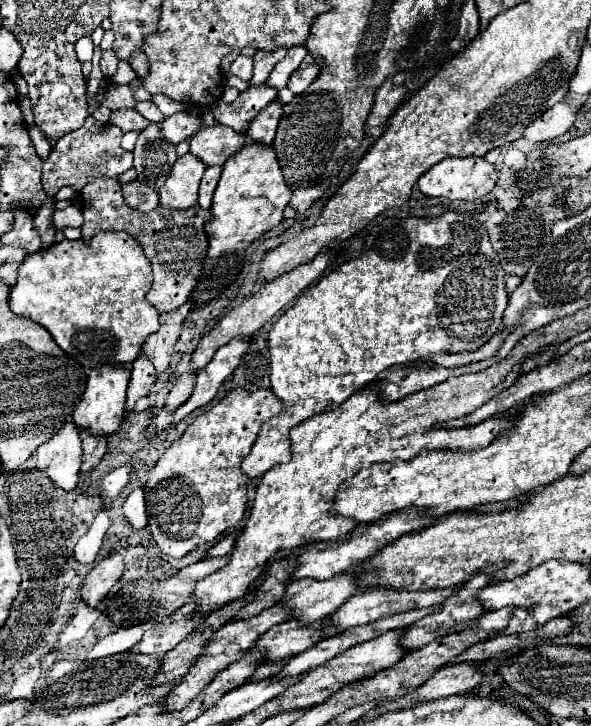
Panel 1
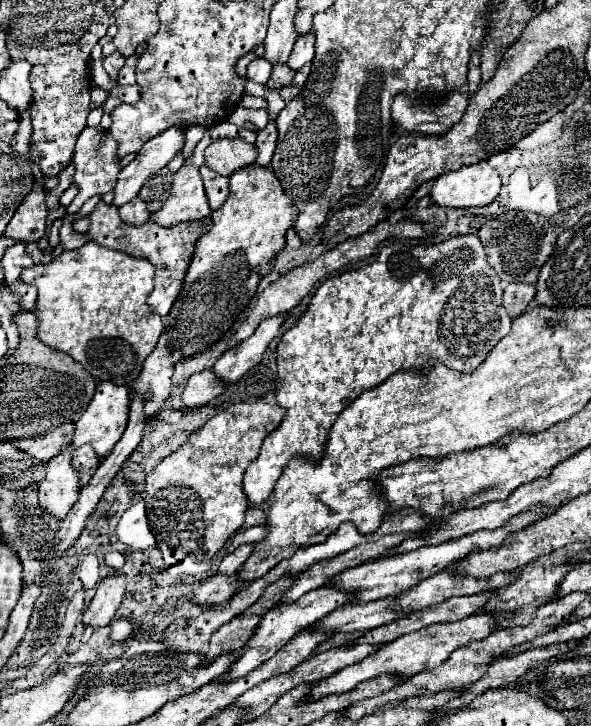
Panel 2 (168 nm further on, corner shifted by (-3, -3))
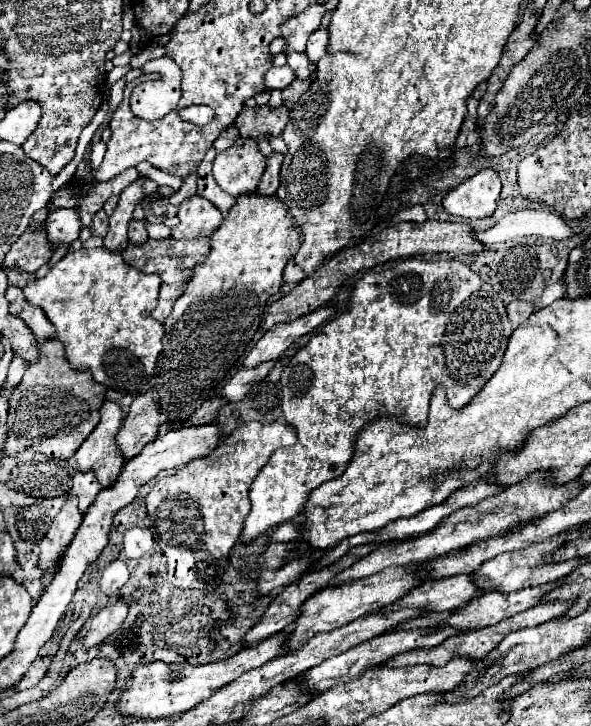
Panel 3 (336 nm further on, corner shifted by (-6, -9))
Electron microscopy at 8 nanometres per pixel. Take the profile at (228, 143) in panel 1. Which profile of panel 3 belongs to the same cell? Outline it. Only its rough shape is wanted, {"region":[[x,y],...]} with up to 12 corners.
{"region":[[239,135],[213,161],[213,177],[233,197],[253,193],[265,155]]}

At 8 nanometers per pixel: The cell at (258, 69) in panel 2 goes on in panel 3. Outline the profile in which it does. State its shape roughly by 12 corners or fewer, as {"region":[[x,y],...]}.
{"region":[[287,65],[271,67],[263,77],[267,89],[283,89],[295,81]]}

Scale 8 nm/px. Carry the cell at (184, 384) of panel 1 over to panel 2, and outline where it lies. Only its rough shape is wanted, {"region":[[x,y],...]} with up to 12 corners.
{"region":[[212,371],[190,377],[184,387],[182,403],[186,407],[204,407],[228,383]]}

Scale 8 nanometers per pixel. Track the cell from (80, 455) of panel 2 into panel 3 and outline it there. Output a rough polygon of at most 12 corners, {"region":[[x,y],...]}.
{"region":[[93,471],[73,475],[71,493],[83,513],[101,485]]}

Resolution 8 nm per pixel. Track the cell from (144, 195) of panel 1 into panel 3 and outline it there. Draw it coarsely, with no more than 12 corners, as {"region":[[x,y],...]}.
{"region":[[145,221],[129,223],[129,241],[143,243],[149,239]]}

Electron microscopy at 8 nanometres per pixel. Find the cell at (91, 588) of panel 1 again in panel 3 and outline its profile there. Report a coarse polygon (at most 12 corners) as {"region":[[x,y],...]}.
{"region":[[123,599],[91,619],[85,649],[117,633],[127,617]]}

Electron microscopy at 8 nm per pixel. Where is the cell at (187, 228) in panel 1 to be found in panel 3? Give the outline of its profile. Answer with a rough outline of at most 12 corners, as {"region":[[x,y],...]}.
{"region":[[209,237],[147,239],[121,255],[161,277],[151,317],[163,323],[183,295]]}

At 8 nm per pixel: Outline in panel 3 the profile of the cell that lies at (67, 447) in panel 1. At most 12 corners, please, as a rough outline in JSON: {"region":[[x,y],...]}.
{"region":[[65,493],[61,511],[39,543],[39,567],[51,567],[69,547],[83,513]]}

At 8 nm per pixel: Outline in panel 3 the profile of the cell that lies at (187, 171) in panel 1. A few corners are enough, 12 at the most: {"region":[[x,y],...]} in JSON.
{"region":[[201,195],[177,211],[175,239],[211,235],[221,211]]}

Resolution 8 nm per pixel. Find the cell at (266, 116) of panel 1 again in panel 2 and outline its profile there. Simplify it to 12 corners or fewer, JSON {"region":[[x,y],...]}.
{"region":[[268,123],[258,131],[260,167],[268,167],[276,149],[278,129]]}

